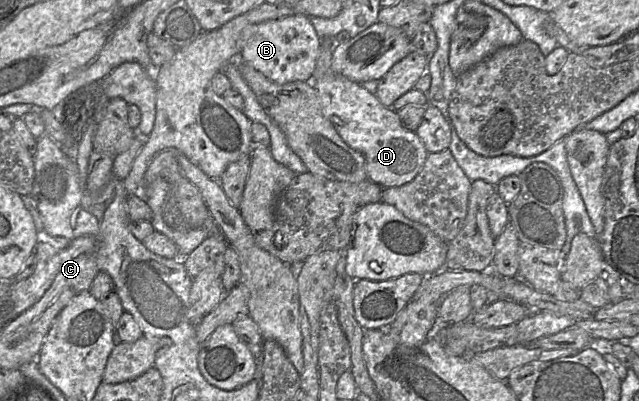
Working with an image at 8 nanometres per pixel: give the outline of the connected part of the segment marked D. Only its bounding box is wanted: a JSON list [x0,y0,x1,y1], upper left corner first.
[311,38,428,188]

